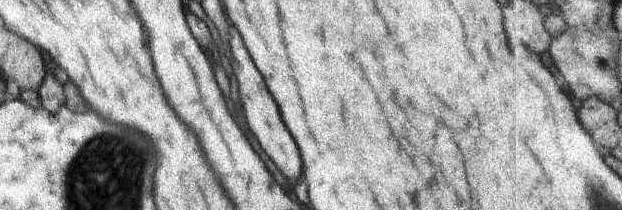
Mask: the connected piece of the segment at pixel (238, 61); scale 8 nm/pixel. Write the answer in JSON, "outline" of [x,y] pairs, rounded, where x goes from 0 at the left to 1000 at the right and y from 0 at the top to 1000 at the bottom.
{"outline":[[[368,124],[368,238],[371,243],[370,290],[383,390],[381,419],[386,438],[395,600],[407,633],[407,648],[413,657],[426,733],[437,757],[442,790],[452,814],[452,829],[461,848],[463,867],[473,895],[474,867],[486,838],[481,714],[477,714],[468,638],[461,629],[461,610],[458,610],[458,590],[455,590],[455,571],[452,571],[452,543],[449,543],[445,495],[439,486],[436,448],[429,438],[429,410],[426,410],[426,390],[423,390],[420,343],[416,343],[416,333],[410,324],[410,305],[404,295],[397,238],[394,238],[394,219],[391,219],[391,190],[387,190],[384,152],[381,152],[375,124]]]}

